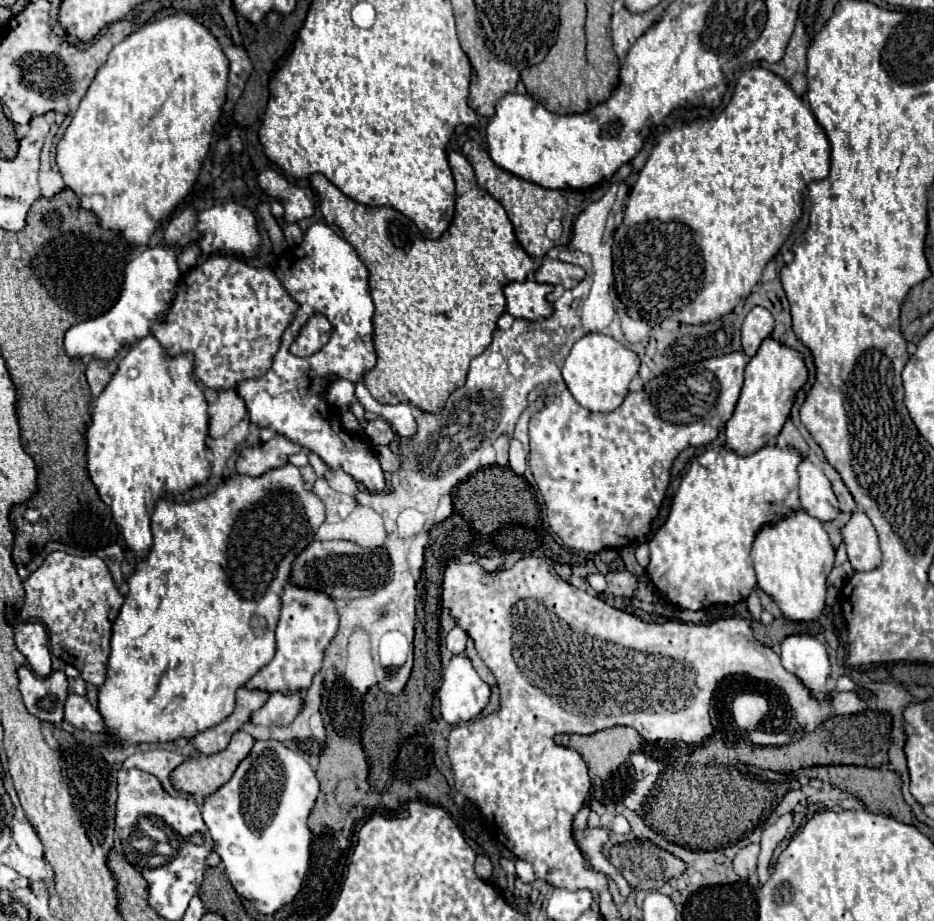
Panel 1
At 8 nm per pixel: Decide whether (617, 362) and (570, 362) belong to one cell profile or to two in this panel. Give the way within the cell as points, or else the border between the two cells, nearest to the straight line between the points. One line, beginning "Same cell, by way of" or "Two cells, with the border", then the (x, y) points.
Same cell, by way of (607, 362), (593, 372)

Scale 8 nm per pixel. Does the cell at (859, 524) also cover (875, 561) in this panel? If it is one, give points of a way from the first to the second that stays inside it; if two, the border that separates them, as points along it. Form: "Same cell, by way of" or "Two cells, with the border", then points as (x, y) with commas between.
Same cell, by way of (868, 542)

